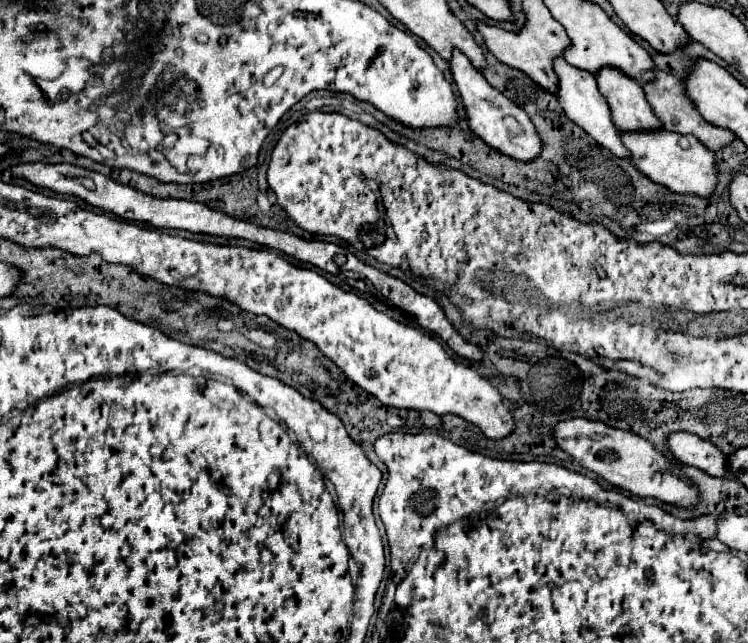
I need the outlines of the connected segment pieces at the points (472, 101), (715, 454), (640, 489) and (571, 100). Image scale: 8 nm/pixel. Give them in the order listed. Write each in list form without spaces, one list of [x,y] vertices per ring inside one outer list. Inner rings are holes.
[[[458,49],[452,51],[452,59],[448,61],[448,65],[450,65],[452,79],[458,87],[458,93],[462,97],[470,129],[486,145],[498,149],[500,153],[504,153],[508,157],[514,157],[520,161],[534,159],[540,153],[540,139],[538,139],[538,133],[534,131],[534,125],[528,119],[528,115],[518,105],[514,105],[508,97],[504,97],[500,91],[496,91],[490,83],[486,83],[484,75]]]
[[[670,433],[666,437],[666,445],[676,461],[698,467],[710,475],[728,477],[728,471],[724,467],[726,455],[720,453],[712,443],[702,441],[692,433]]]
[[[576,417],[556,423],[552,439],[556,439],[556,445],[584,469],[600,475],[610,485],[624,489],[632,495],[654,497],[680,507],[692,507],[700,499],[692,483],[684,479],[684,475],[668,461],[666,455],[656,451],[644,437],[638,437],[630,431],[614,429],[602,421],[588,421]]]
[[[562,57],[556,59],[554,71],[556,71],[556,77],[560,79],[560,87],[556,89],[556,97],[558,97],[560,107],[564,109],[566,117],[572,119],[576,125],[580,125],[592,139],[596,139],[602,147],[610,149],[616,157],[628,159],[630,153],[626,151],[626,147],[622,145],[622,141],[620,141],[620,137],[618,137],[620,131],[614,127],[614,123],[612,123],[612,119],[610,119],[610,109],[608,109],[608,105],[606,105],[606,99],[600,95],[592,73],[580,71],[578,67],[568,65]]]

